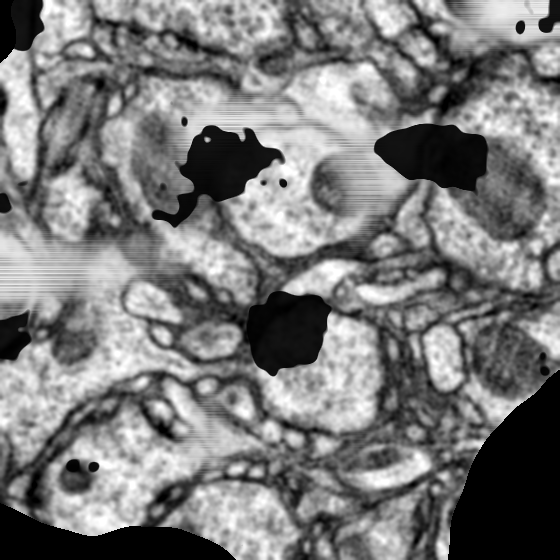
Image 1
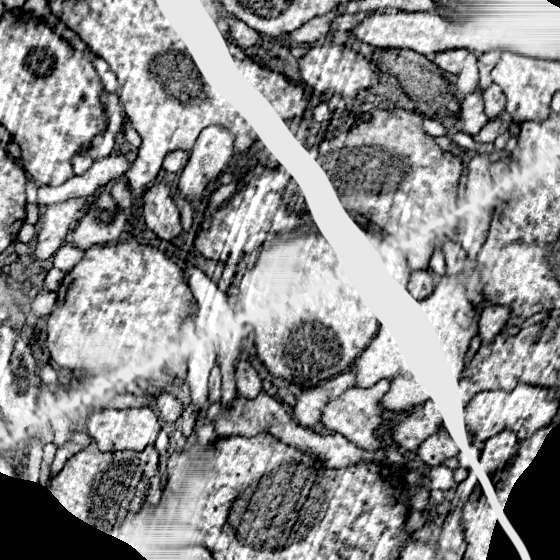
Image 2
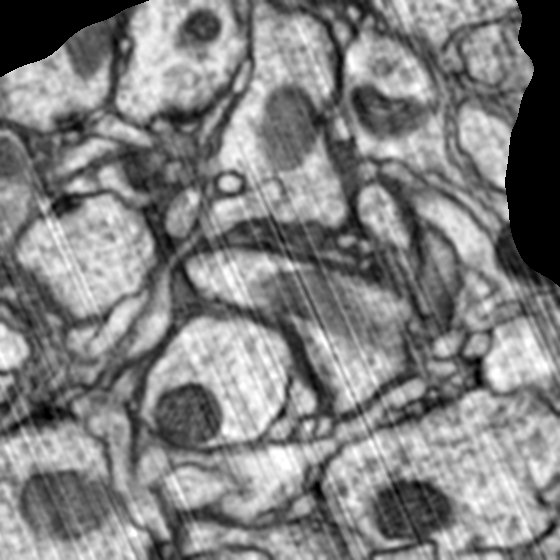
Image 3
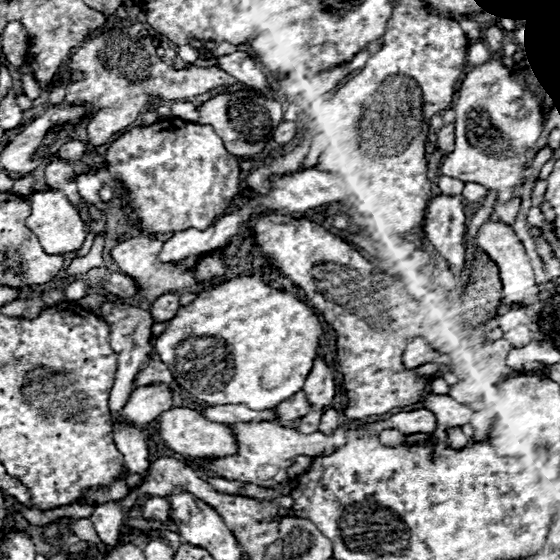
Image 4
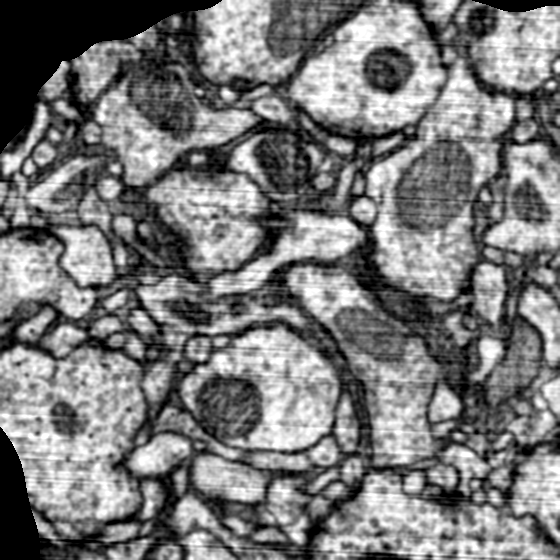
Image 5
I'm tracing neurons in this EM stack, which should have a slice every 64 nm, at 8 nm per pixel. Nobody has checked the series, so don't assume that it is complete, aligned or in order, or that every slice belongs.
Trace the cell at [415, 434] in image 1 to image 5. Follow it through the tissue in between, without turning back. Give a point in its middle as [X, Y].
[110, 189]

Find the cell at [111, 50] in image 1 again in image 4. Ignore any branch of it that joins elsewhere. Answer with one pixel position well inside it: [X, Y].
[450, 414]

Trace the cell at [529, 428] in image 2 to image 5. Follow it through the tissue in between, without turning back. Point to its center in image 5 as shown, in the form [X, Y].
[210, 559]

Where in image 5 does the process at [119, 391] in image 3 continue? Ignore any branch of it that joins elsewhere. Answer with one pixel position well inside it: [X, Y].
[198, 348]

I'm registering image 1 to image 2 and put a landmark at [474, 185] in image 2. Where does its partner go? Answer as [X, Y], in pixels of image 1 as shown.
[164, 64]

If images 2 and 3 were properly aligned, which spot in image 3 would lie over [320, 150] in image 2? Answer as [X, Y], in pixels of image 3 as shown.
[318, 267]

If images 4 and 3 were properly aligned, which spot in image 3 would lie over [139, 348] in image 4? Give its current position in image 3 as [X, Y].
[121, 425]

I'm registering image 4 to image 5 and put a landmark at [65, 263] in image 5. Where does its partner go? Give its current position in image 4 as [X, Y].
[34, 226]

